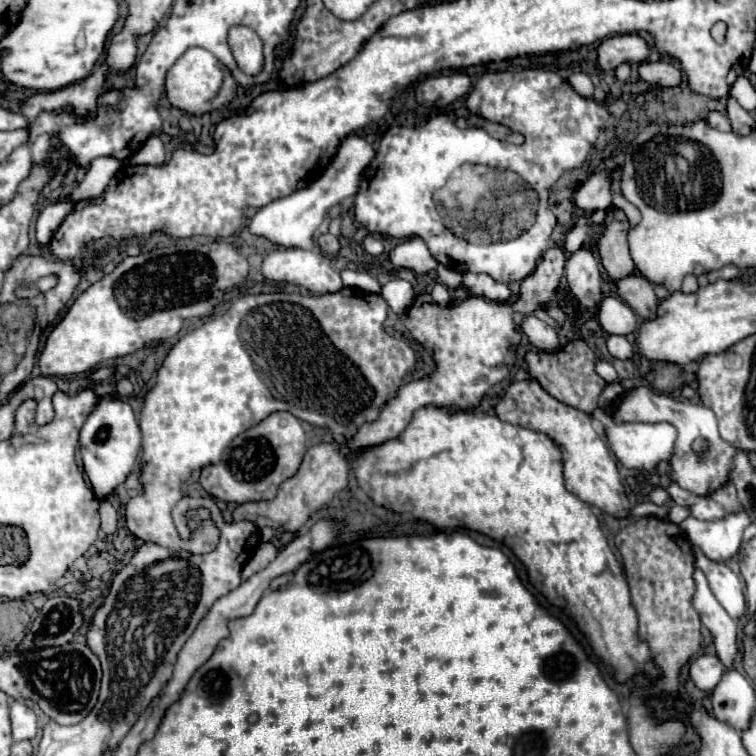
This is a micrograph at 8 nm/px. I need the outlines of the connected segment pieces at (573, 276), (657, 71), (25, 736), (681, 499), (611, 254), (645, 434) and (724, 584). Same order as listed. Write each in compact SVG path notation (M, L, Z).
M579 248L569 256L565 274L571 292L577 296L581 306L595 308L601 302L601 276L595 254L589 248Z
M641 62L637 66L639 78L649 82L649 84L659 84L659 86L677 86L681 82L681 70L673 66L671 62Z
M11 702L11 726L13 740L31 740L37 734L37 716L25 702Z
M671 482L667 486L667 492L679 506L687 508L693 518L699 518L699 520L719 520L725 514L723 506L717 504L711 496L697 496L697 494L681 488L677 482Z
M611 204L605 210L605 230L597 240L597 254L601 258L603 268L611 276L611 280L619 280L621 276L629 276L635 270L635 264L629 256L627 248L627 230L629 220L621 208Z
M597 408L593 414L593 420L597 420L607 436L607 444L611 452L617 456L617 460L625 468L635 468L635 470L653 470L659 462L669 460L673 454L673 442L675 442L675 428L671 424L659 422L659 424L645 424L645 422L627 422L627 424L617 424L613 422L611 416L607 416L605 410Z
M693 546L695 566L703 570L707 576L709 588L719 600L719 604L729 612L731 618L739 618L745 614L745 596L743 596L743 580L739 574L735 574L727 564L715 562L707 558L699 546Z

